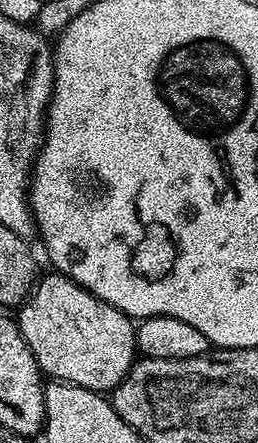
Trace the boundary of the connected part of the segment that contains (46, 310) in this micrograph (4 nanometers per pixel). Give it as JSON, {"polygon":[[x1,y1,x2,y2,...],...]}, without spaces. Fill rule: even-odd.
{"polygon":[[43,274,35,282,30,296,16,311,18,328,36,357,38,368,54,381,74,383,78,387,86,387,99,393,113,392,115,387,121,385,136,362,135,324,130,316,108,305,103,299,97,299,92,292,72,282,67,275,49,274]]}

